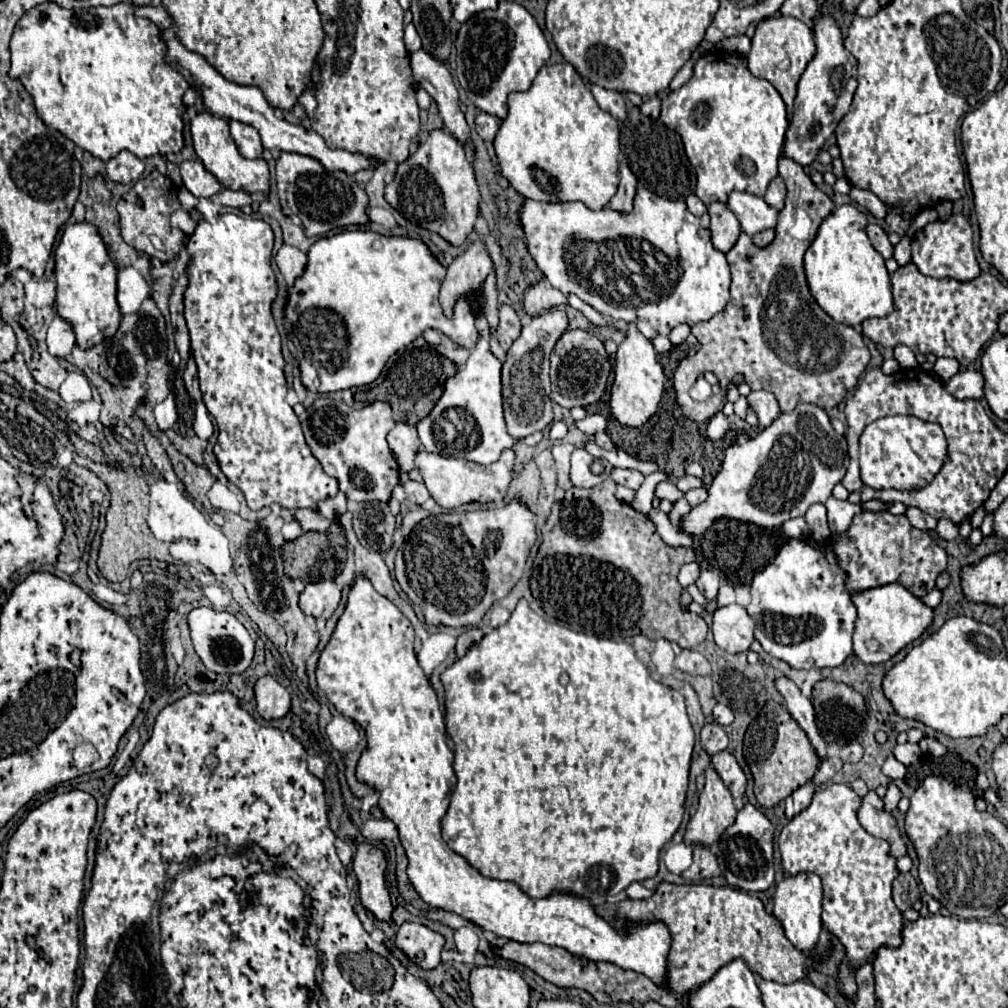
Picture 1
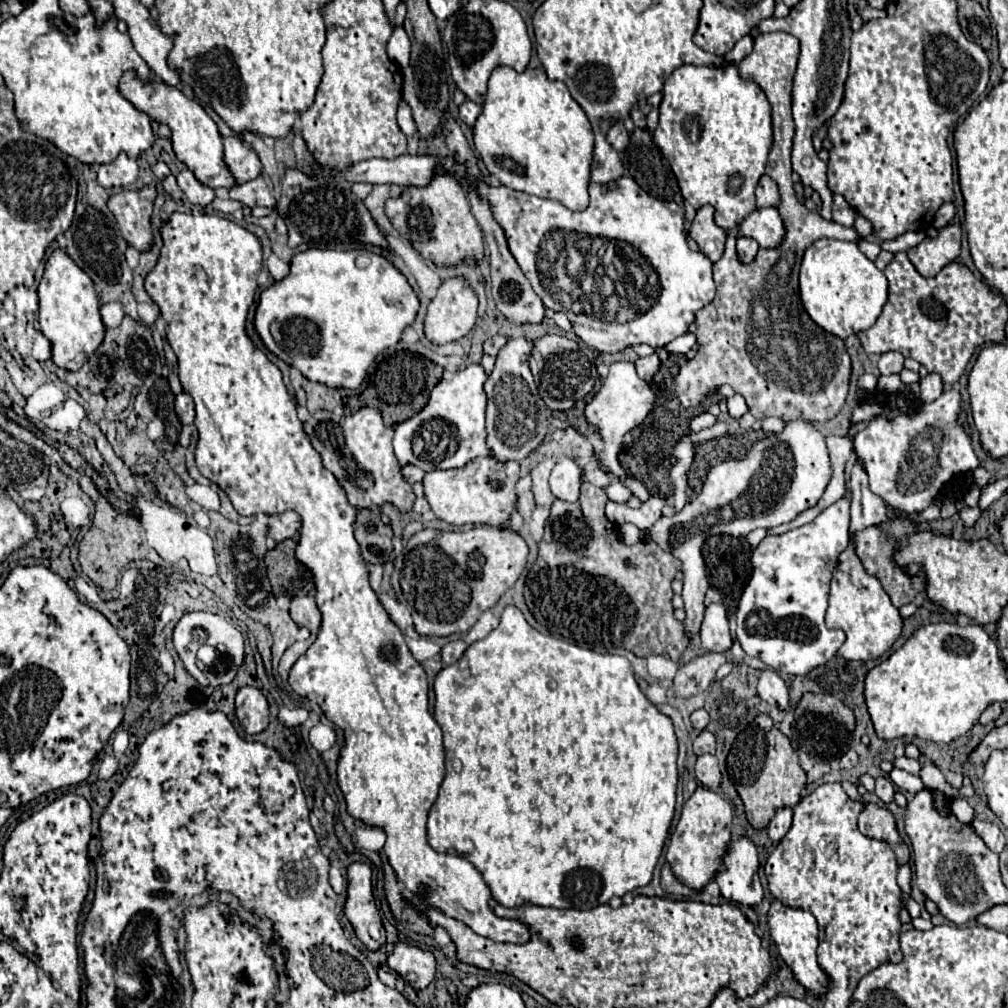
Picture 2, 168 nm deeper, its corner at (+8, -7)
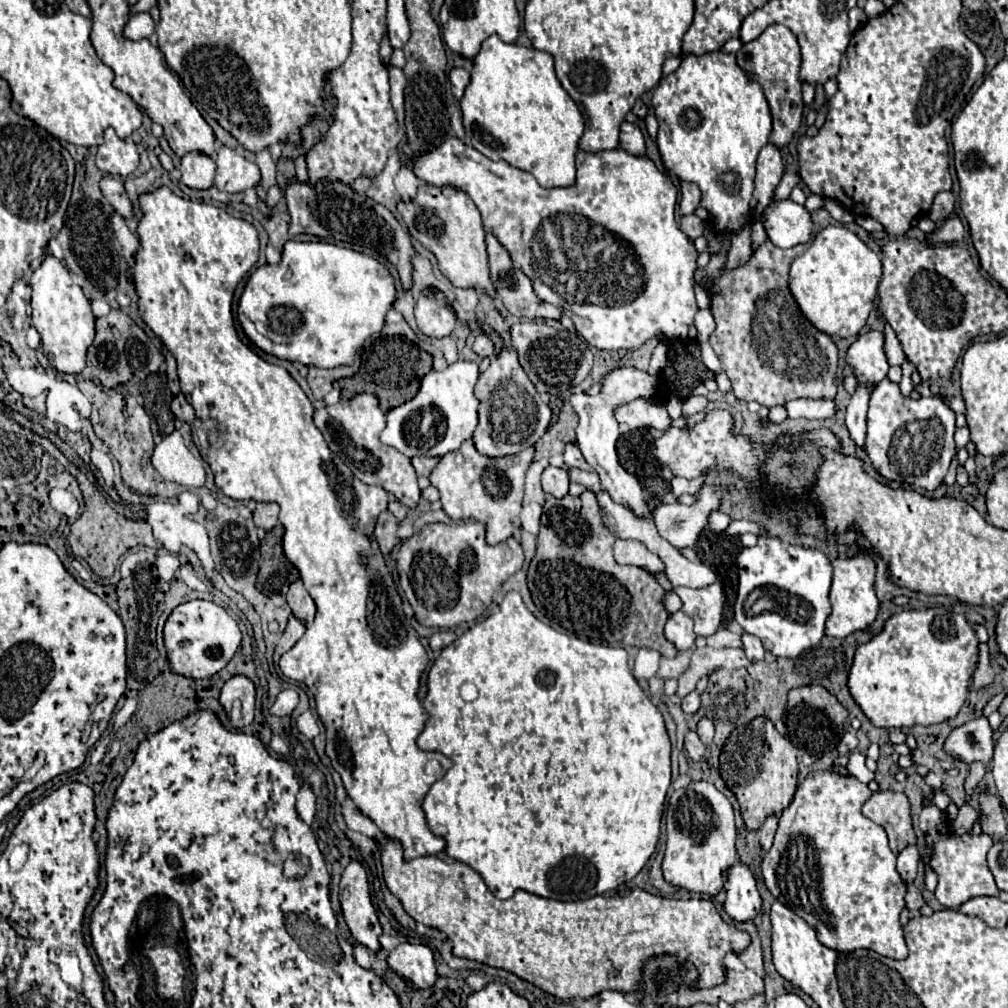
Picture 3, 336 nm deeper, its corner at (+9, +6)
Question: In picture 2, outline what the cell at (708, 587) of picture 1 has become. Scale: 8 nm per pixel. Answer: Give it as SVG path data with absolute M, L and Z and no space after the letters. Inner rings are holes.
M791 420L783 432L757 440L743 458L727 458L709 468L699 496L685 504L679 514L659 518L649 530L649 538L663 550L669 550L683 562L683 600L687 632L699 632L705 612L705 592L709 588L701 546L709 536L731 534L747 536L755 528L775 528L795 520L807 508L813 508L823 496L833 468L823 434L809 420Z

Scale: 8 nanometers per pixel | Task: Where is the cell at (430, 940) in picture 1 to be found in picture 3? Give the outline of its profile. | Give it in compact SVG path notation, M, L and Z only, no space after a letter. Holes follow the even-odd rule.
M400 943L388 955L388 965L396 975L408 979L414 989L430 989L438 977L434 955L426 945Z

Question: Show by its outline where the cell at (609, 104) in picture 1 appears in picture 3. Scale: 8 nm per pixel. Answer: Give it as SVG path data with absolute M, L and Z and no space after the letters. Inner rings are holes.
M622 123L620 127L620 147L632 155L644 155L646 147L644 147L644 135L640 133L640 129L632 123Z

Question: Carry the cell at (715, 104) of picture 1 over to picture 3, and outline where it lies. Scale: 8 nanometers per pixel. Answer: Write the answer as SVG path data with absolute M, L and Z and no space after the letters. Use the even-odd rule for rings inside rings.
M708 53L704 57L684 57L680 67L664 75L658 83L652 105L656 111L656 119L660 123L658 129L658 149L662 153L664 165L682 181L692 181L700 187L702 199L700 205L712 215L712 231L736 233L744 225L750 223L750 199L754 191L754 175L756 175L756 157L760 149L768 143L772 131L772 117L768 109L768 101L758 81L752 81L738 65L732 53Z

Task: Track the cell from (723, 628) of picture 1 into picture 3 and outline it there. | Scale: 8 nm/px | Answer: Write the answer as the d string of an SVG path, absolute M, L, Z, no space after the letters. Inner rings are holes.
M716 581L700 589L676 587L674 591L682 599L682 611L694 621L694 633L702 637L714 635L722 621L722 607L724 607L722 585Z

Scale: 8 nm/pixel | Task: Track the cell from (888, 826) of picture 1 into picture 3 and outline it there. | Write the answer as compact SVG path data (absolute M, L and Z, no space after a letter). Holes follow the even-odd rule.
M878 791L864 803L862 813L880 827L884 827L894 855L898 855L906 845L916 843L910 801L904 793Z

